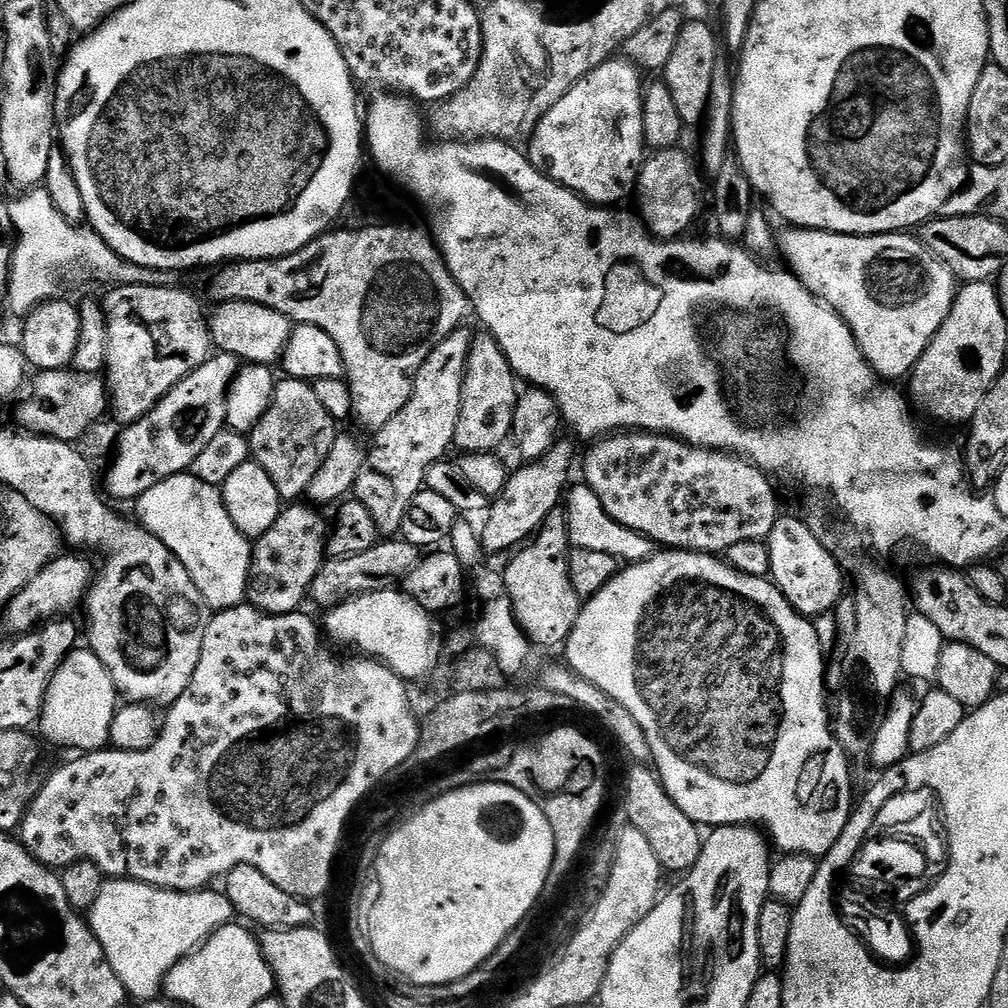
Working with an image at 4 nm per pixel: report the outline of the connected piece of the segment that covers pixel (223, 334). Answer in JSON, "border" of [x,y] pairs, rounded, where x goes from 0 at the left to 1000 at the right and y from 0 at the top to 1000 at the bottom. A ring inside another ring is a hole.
{"border":[[[224,298],[208,313],[208,328],[213,344],[219,349],[237,353],[247,361],[273,362],[281,354],[282,345],[290,333],[291,320],[278,309],[262,302],[243,298]]]}

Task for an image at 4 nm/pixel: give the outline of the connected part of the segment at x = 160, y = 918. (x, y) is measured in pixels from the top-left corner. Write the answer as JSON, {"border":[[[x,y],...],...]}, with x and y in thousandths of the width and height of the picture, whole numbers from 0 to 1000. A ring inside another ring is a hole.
{"border":[[[111,871],[103,876],[89,903],[89,920],[109,958],[113,958],[113,966],[117,966],[130,987],[132,984],[142,990],[154,989],[160,983],[167,963],[182,948],[194,943],[221,917],[231,916],[232,902],[225,888],[221,884],[210,884],[175,885],[172,881],[155,882],[151,877],[143,878],[139,873],[123,871]],[[130,884],[155,888],[159,892],[159,905],[153,906],[151,913],[127,913],[135,905]]]}

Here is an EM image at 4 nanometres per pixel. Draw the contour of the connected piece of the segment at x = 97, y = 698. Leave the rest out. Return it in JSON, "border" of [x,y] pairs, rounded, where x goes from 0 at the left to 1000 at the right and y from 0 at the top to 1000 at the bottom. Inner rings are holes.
{"border":[[[76,641],[63,652],[63,655],[56,662],[52,670],[52,676],[48,678],[48,684],[44,689],[44,702],[40,706],[39,721],[44,721],[44,726],[50,733],[58,738],[64,738],[67,742],[76,742],[76,747],[98,746],[108,741],[110,717],[113,716],[117,703],[117,684],[111,676],[111,671],[90,642]]]}

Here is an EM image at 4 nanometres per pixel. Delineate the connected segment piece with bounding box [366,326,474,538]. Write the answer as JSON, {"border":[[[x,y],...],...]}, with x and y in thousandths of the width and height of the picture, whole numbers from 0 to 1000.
{"border":[[[457,323],[438,335],[438,339],[427,347],[423,359],[419,359],[409,381],[407,399],[403,399],[403,403],[399,403],[399,407],[395,407],[395,411],[391,411],[391,415],[387,415],[387,419],[380,421],[372,430],[373,441],[364,449],[363,460],[367,468],[369,464],[370,470],[377,475],[385,492],[378,496],[366,495],[364,502],[373,515],[378,533],[389,534],[396,529],[393,527],[403,516],[410,494],[422,483],[425,465],[439,457],[444,452],[444,443],[449,443],[469,332],[469,326]]]}

